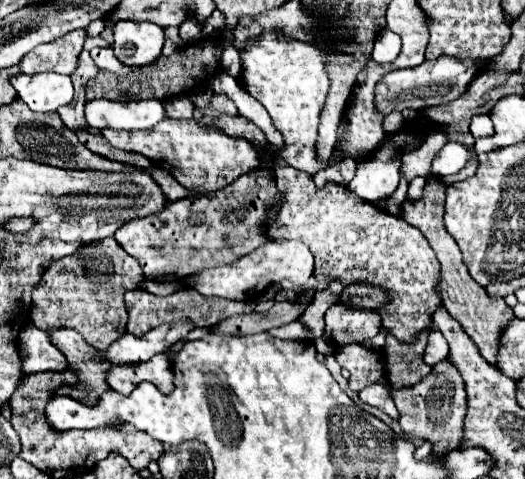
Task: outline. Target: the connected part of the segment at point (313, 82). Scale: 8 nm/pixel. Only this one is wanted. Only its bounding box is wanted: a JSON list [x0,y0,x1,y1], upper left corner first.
[242,35,356,175]

